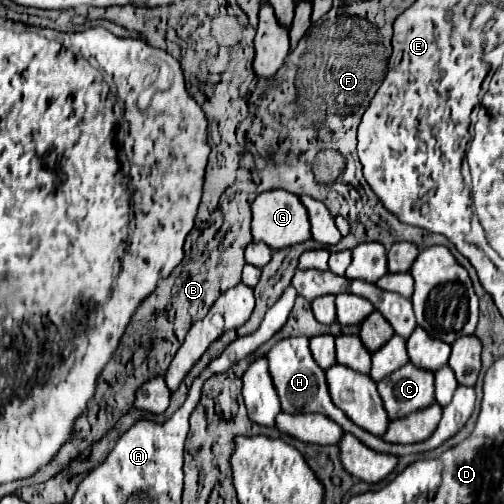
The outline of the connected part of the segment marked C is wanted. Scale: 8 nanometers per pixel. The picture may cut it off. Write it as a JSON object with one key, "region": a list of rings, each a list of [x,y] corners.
{"region":[[[406,364],[378,382],[378,392],[384,400],[390,420],[404,418],[416,410],[434,404],[434,372]]]}

